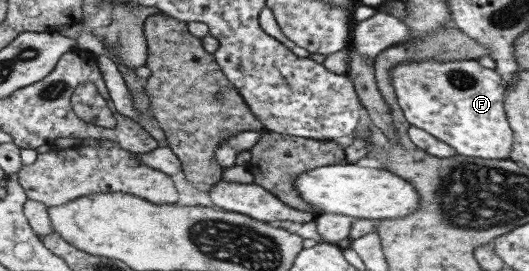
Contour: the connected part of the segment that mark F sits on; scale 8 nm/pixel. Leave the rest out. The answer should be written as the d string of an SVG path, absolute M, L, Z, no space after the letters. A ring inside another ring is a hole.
M409 60L389 70L397 104L405 120L428 132L453 148L458 155L482 159L505 160L511 152L511 129L505 122L502 96L505 92L500 76L494 69L483 68L471 60Z

